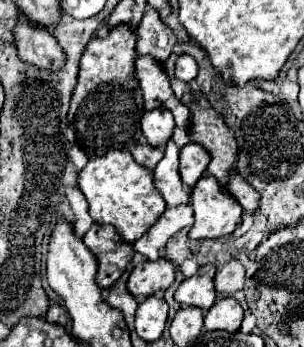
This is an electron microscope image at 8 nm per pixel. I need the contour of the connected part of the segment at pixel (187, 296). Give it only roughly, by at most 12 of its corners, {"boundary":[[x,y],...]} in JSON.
{"boundary":[[214,265],[182,281],[174,299],[208,309],[216,299]]}

